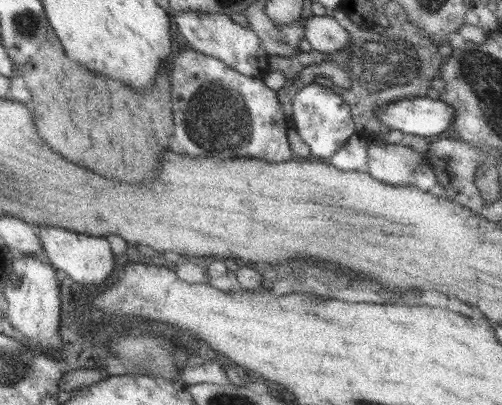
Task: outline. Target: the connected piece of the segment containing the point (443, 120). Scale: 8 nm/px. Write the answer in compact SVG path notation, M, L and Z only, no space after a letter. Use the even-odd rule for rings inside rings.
M401 99L377 108L377 119L389 130L422 137L442 134L453 122L453 107L437 99Z

